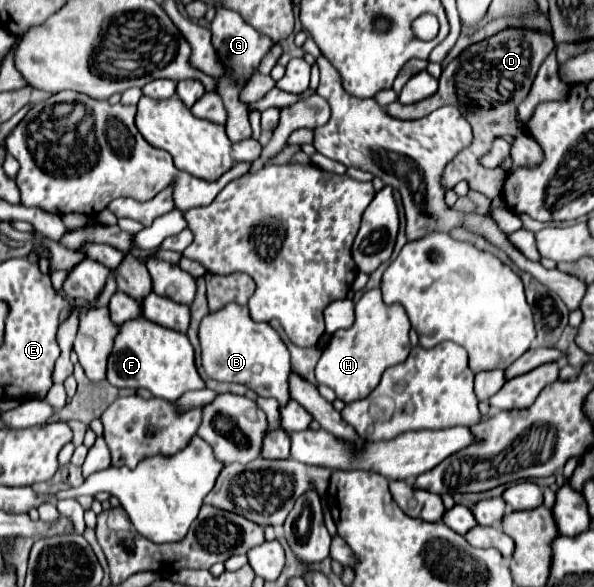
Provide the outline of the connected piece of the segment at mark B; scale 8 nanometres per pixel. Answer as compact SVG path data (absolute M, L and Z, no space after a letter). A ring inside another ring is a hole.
M228 303L224 309L208 313L198 329L202 367L208 377L224 383L238 383L252 389L258 397L274 397L280 405L290 401L288 375L290 353L280 335L268 323L252 321L248 307Z

